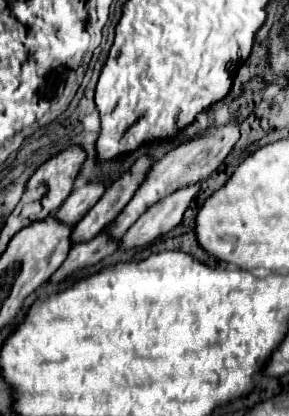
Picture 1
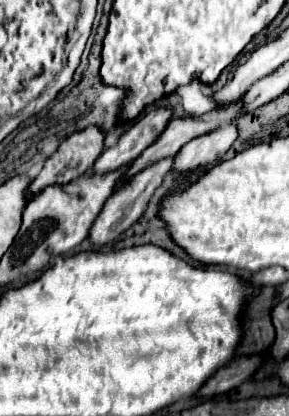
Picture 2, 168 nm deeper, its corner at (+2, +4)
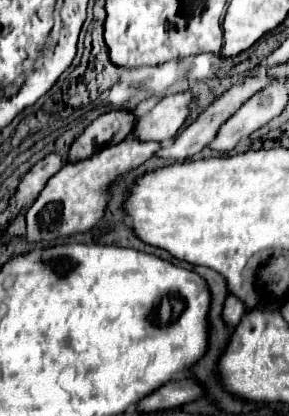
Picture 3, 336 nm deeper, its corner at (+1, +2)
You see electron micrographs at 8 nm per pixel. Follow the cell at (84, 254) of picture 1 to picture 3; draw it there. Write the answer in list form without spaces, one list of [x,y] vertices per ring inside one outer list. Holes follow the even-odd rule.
[[[269,75],[263,77],[263,79],[261,79],[261,77],[245,77],[245,79],[241,79],[241,81],[235,83],[231,89],[227,89],[219,99],[215,99],[215,101],[175,139],[175,143],[161,147],[161,151],[159,151],[157,155],[159,155],[159,157],[171,157],[171,159],[189,159],[189,157],[201,153],[201,151],[215,139],[219,127],[221,127],[247,99],[251,99],[257,91],[261,91],[263,87],[267,87],[267,85],[271,85],[271,83],[273,83],[273,77],[269,77]]]

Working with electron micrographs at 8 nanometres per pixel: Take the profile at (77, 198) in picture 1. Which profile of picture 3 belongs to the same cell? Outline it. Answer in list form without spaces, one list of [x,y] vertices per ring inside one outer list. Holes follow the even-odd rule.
[[[191,93],[165,95],[145,117],[135,123],[135,137],[141,141],[167,141],[187,121],[193,105]]]

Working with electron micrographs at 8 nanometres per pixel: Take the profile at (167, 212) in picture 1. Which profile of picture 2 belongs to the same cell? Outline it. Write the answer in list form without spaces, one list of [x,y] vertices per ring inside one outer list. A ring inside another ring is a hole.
[[[234,123],[224,125],[218,131],[210,131],[206,135],[196,137],[176,153],[172,171],[176,175],[188,175],[198,167],[208,167],[216,163],[232,147],[236,137],[238,137],[238,129]]]

